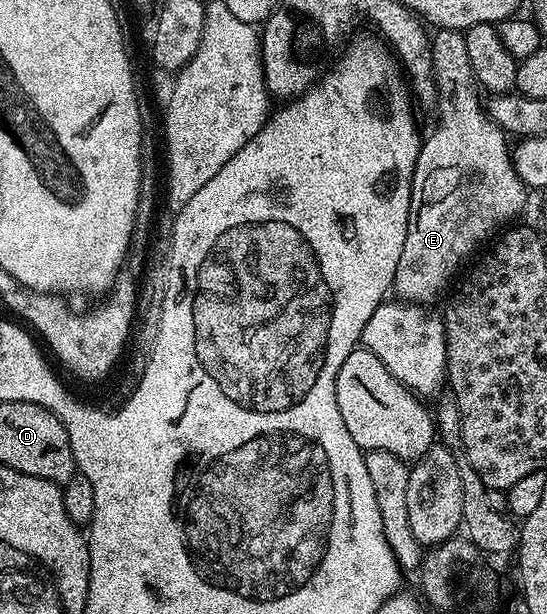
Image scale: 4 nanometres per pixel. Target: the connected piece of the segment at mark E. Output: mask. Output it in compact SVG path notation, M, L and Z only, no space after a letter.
M438 29L430 43L430 54L432 56L431 77L438 92L435 100L438 124L435 130L430 135L427 134L422 141L420 154L416 158L415 172L412 174L412 200L409 205L407 236L404 237L403 251L402 255L399 256L399 265L393 281L394 295L400 301L416 302L417 305L431 304L429 302L433 301L448 286L451 278L458 272L461 264L470 256L471 252L475 251L479 244L483 243L489 236L494 237L496 233L515 220L513 218L524 208L527 200L526 194L528 194L527 188L519 180L518 174L514 170L511 146L510 143L507 144L508 137L502 128L495 124L493 118L488 114L483 100L481 102L479 98L481 94L474 76L474 70L471 68L464 33L460 30Z

